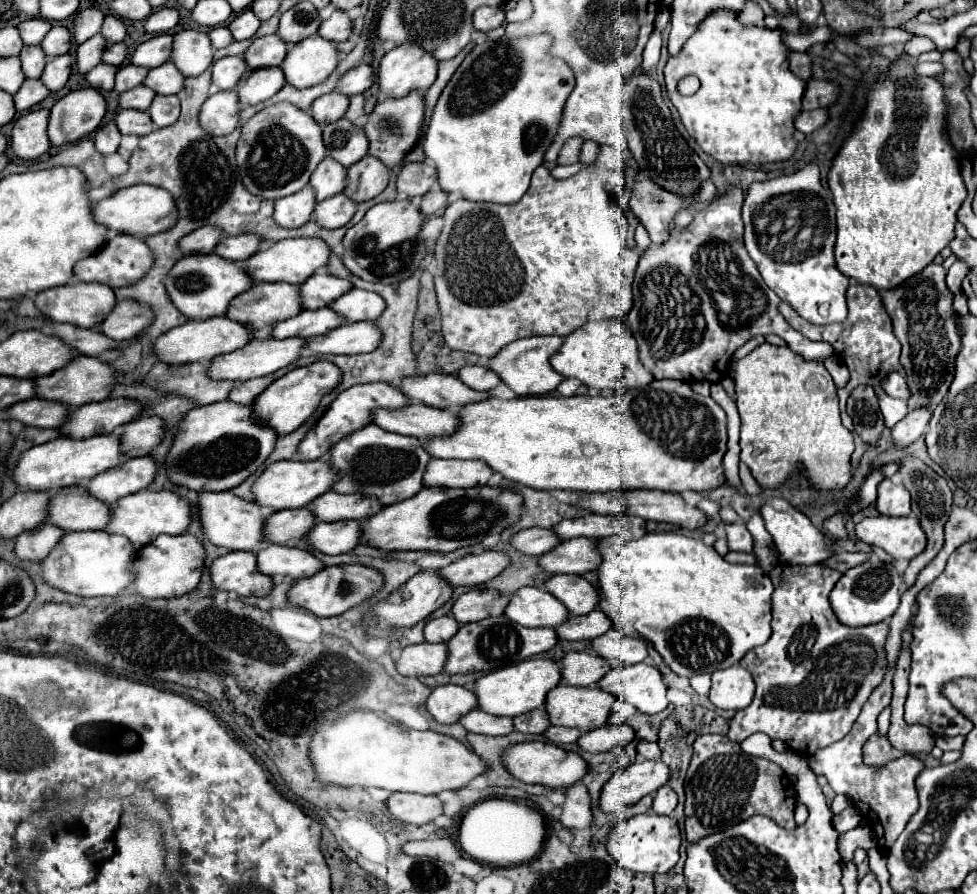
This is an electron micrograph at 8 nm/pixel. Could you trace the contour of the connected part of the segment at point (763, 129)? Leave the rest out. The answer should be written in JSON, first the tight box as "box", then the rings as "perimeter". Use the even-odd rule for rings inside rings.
{"box":[664,9,806,167],"perimeter":[[[714,9],[690,39],[684,43],[678,55],[670,55],[664,67],[664,81],[666,93],[676,111],[680,113],[680,121],[686,131],[696,139],[700,149],[714,157],[724,165],[740,165],[740,167],[758,167],[766,163],[786,161],[794,155],[798,143],[794,139],[794,119],[802,111],[802,97],[806,89],[806,81],[794,75],[788,67],[790,49],[782,41],[782,29],[768,29],[764,21],[758,23],[742,23],[736,11],[730,9]],[[696,75],[700,79],[700,89],[690,95],[682,97],[676,91],[676,83],[686,77]]]}

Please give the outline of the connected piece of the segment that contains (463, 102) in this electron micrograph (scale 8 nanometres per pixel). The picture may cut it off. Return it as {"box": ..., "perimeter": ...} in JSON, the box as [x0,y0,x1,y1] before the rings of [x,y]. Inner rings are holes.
{"box":[422,35,574,205],"perimeter":[[[534,35],[502,41],[486,41],[476,45],[462,61],[454,77],[442,91],[434,115],[428,123],[426,137],[422,141],[424,153],[434,161],[438,171],[440,189],[460,195],[470,201],[486,201],[512,205],[528,191],[534,169],[542,163],[544,151],[552,143],[564,103],[574,89],[574,73],[562,61],[548,53],[552,43],[550,35]]]}

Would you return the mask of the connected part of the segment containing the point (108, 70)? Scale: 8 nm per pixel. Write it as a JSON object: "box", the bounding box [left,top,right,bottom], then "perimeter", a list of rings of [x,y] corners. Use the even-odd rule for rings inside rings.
{"box":[86,63,118,91],"perimeter":[[[100,63],[90,73],[86,73],[86,81],[90,83],[90,87],[94,87],[98,91],[112,91],[114,89],[116,71],[118,71],[118,67]]]}

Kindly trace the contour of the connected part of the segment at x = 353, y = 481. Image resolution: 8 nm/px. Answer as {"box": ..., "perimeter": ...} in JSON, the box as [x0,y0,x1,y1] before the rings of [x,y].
{"box":[326,423,430,507],"perimeter":[[[368,423],[366,427],[350,433],[348,437],[340,439],[340,443],[330,447],[326,461],[336,473],[340,473],[340,479],[332,485],[332,491],[374,495],[380,505],[386,507],[390,503],[414,497],[420,491],[422,473],[430,461],[430,455],[422,451],[416,437],[390,433],[374,423]]]}

